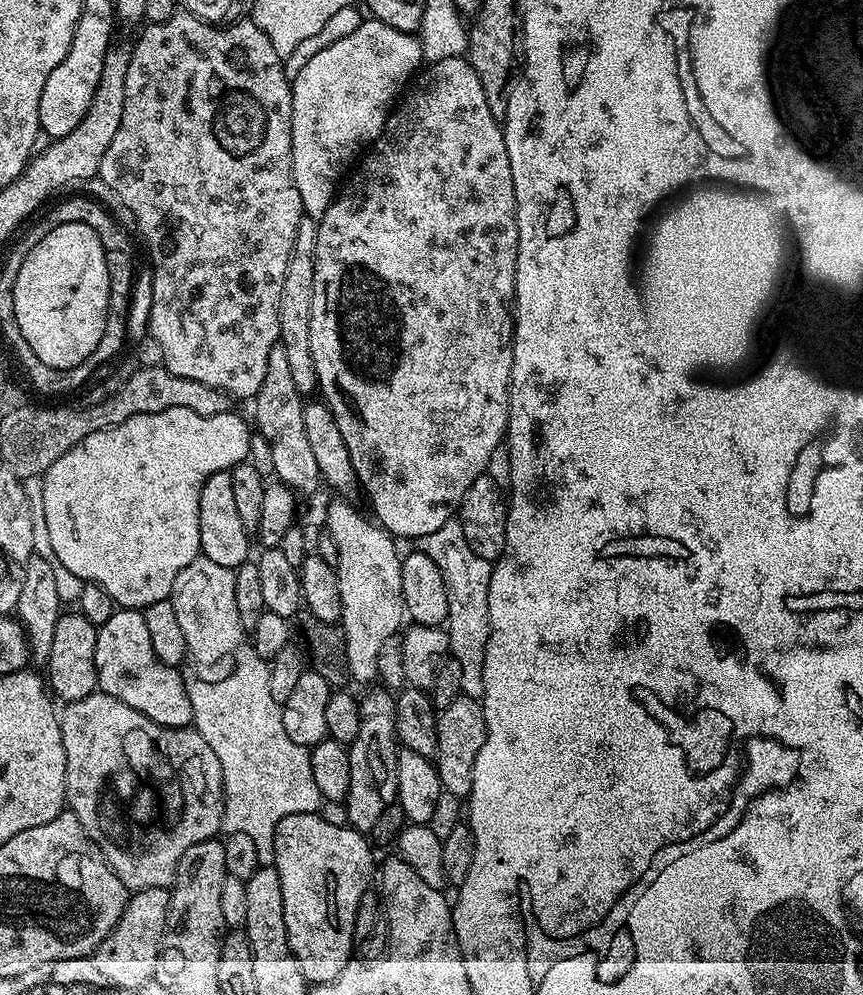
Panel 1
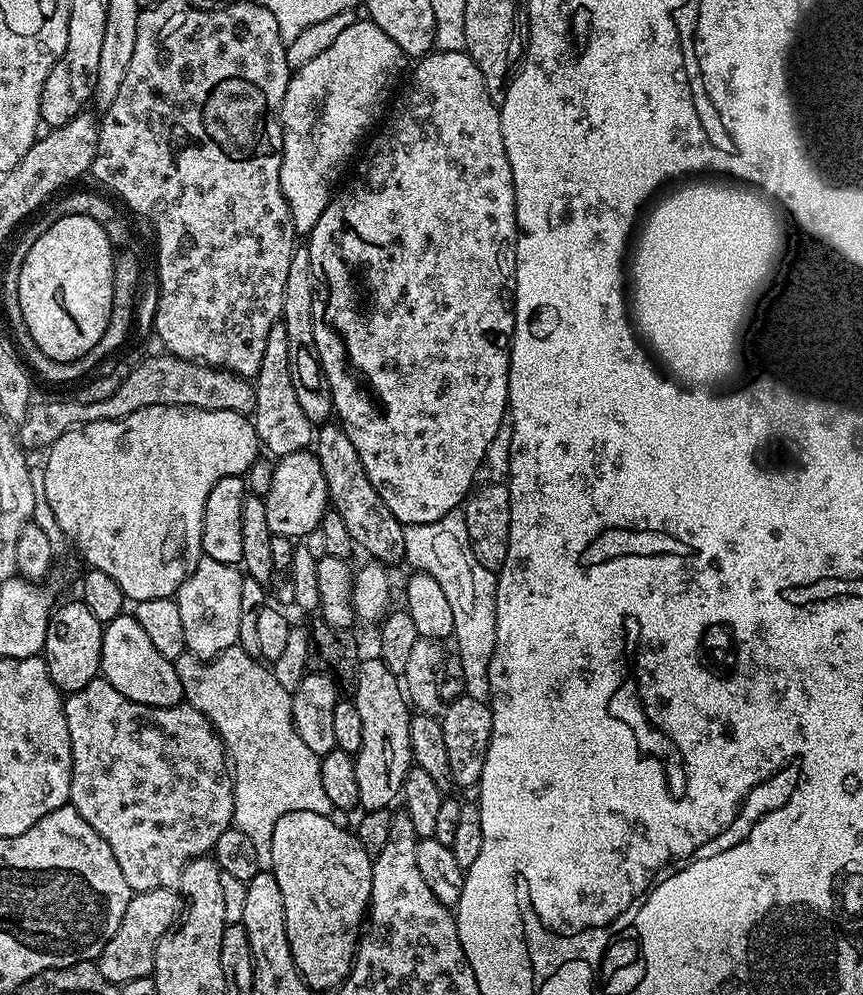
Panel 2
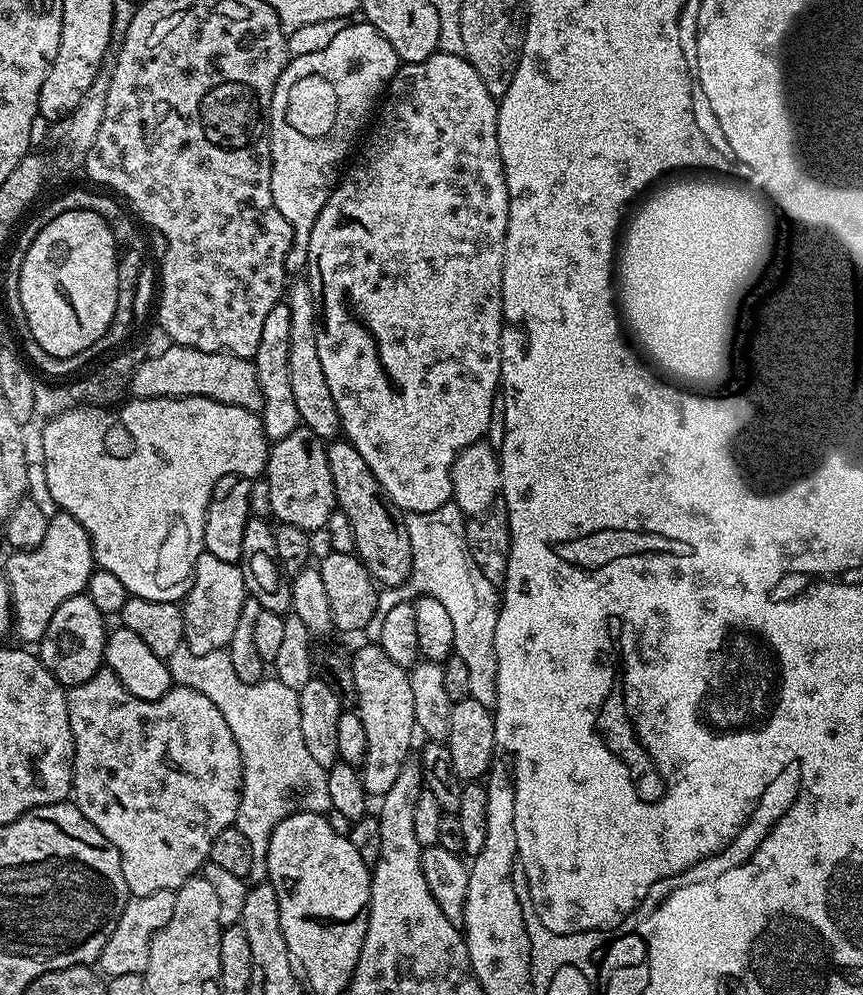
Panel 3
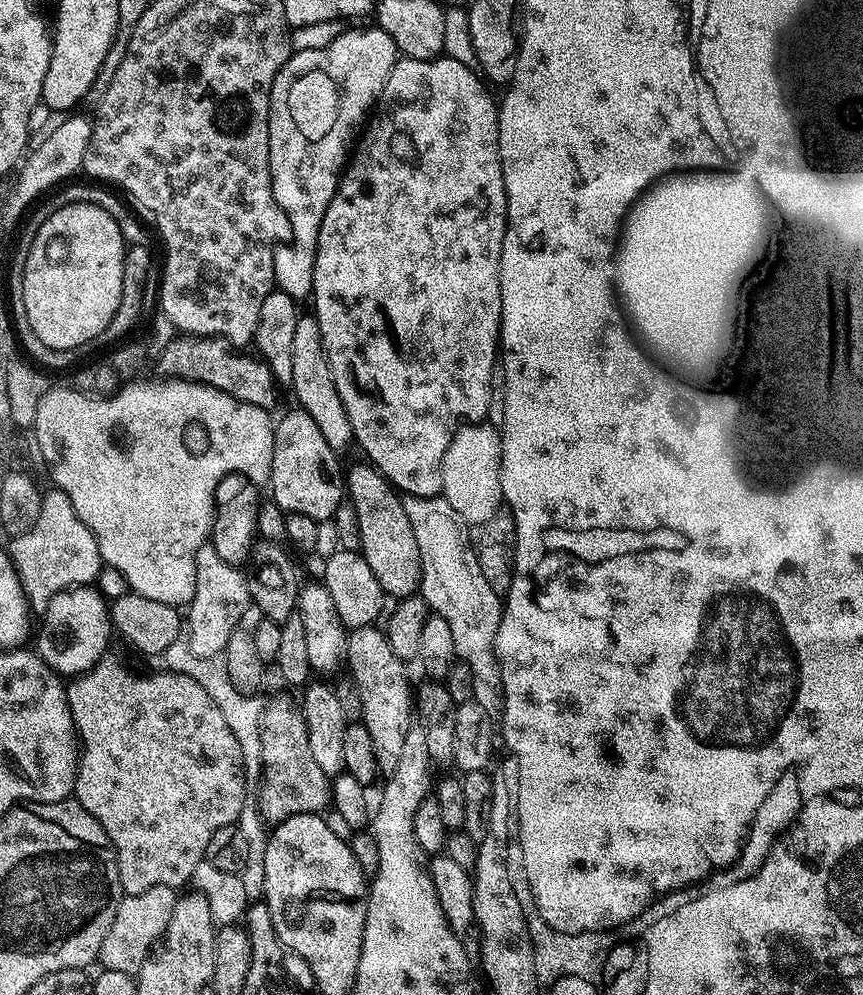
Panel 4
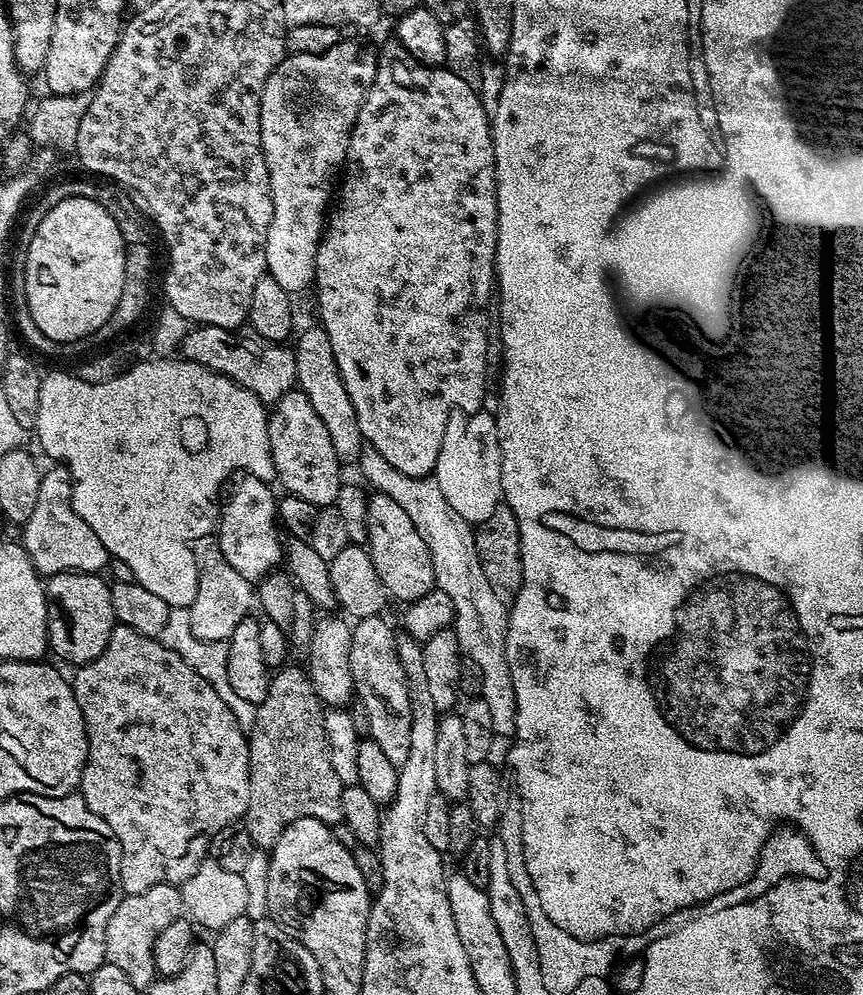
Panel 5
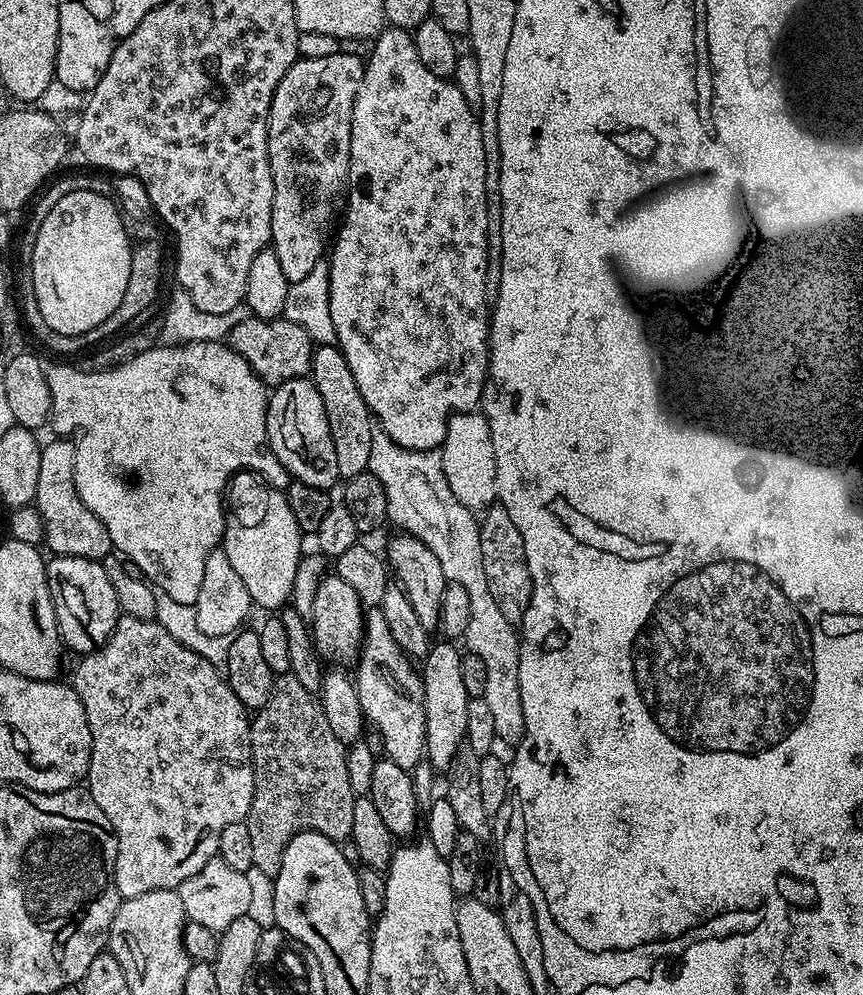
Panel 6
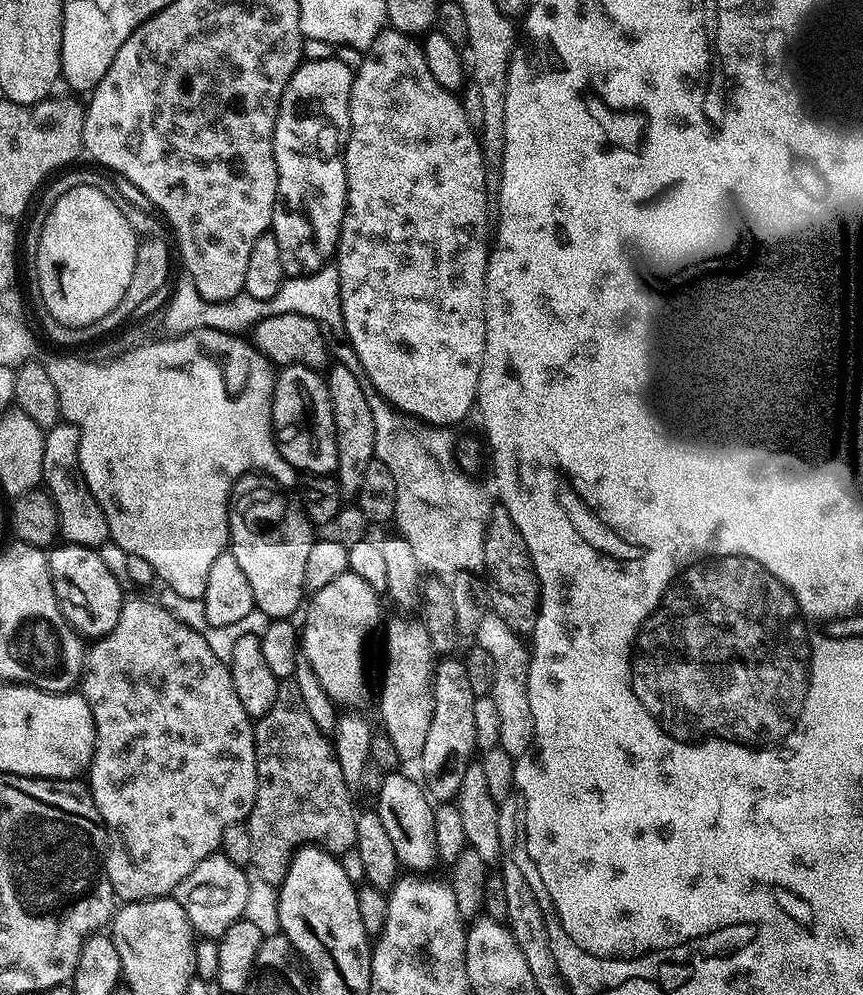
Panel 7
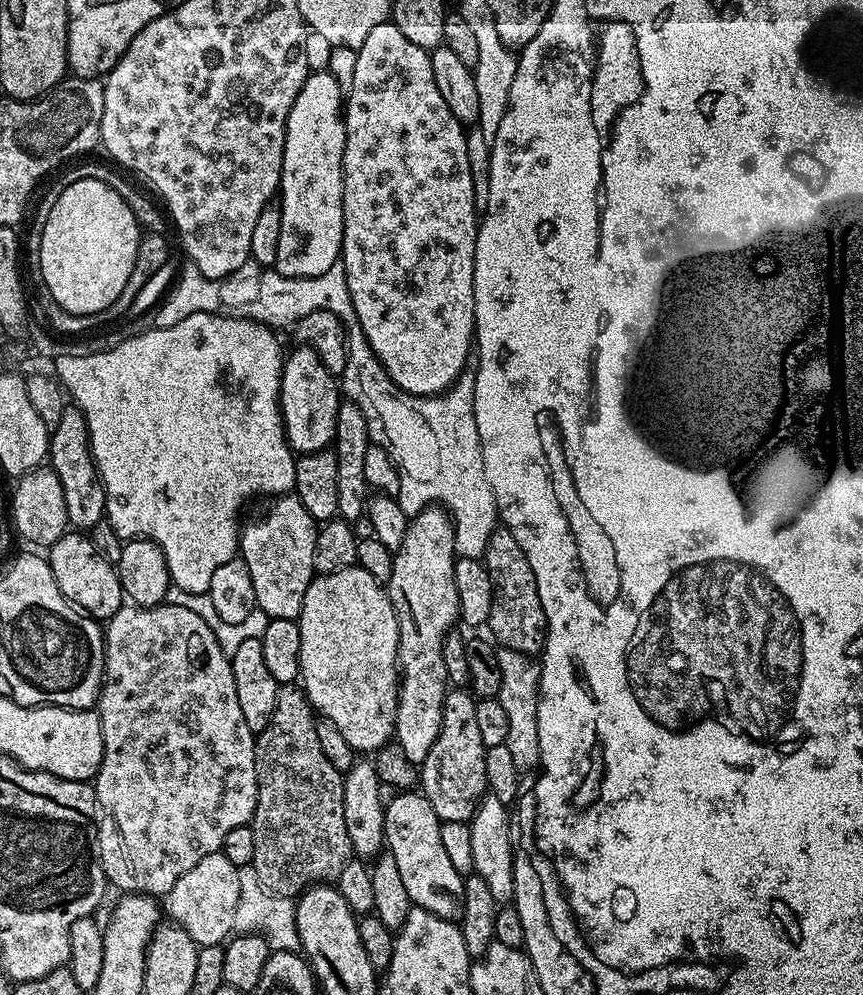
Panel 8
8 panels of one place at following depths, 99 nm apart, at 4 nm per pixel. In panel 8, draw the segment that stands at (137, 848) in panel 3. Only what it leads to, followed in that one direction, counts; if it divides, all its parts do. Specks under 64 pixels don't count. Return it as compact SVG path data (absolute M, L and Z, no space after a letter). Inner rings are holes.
M167 602L155 604L153 608L125 606L117 610L104 628L104 683L100 685L98 711L104 735L104 757L102 766L96 771L94 787L96 790L96 807L101 813L108 815L114 831L120 835L120 848L124 856L99 857L98 864L104 867L108 880L125 893L147 892L150 896L163 897L206 854L223 849L226 834L238 826L248 824L256 809L256 736L246 726L246 717L238 702L238 690L234 686L234 670L229 653L222 650L218 638L194 614L194 610L186 610L186 606L174 606Z

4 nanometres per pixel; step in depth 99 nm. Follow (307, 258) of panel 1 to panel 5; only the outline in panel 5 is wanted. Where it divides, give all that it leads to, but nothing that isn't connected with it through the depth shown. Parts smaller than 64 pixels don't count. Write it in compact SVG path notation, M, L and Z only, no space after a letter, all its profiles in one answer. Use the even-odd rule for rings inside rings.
M315 327L308 328L300 337L295 337L296 383L299 391L308 396L310 406L314 406L314 414L322 418L322 426L326 426L327 432L330 433L330 443L334 445L334 454L341 465L355 465L366 447L366 441L358 426L354 402L350 402L350 394L346 394L346 386L342 382L342 374L334 358L334 346L330 346L330 338L324 327Z

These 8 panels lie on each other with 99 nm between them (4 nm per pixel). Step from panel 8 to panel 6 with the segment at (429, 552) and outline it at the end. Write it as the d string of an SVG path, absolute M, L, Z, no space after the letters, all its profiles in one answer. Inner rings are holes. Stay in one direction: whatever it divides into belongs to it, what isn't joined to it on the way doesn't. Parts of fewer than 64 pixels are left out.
M388 646L385 652L376 652L372 656L372 668L376 672L355 673L358 698L367 723L373 724L381 731L383 755L394 766L415 770L426 756L426 714L424 713L424 682L419 671L414 669L413 661L395 647Z

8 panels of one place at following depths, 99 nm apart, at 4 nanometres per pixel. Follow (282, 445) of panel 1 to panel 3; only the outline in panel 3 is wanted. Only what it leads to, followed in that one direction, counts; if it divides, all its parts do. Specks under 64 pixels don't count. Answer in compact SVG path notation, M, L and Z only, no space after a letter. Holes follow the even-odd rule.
M287 303L276 304L274 310L270 310L270 314L267 315L254 363L264 399L264 434L269 441L275 442L286 438L286 434L301 427L298 406L294 403L294 389L290 387L290 310Z

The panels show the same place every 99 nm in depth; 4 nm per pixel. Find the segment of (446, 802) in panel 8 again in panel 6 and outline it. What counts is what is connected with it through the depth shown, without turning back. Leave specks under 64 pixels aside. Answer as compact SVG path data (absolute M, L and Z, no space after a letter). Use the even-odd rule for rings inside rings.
M452 642L433 643L422 661L424 713L426 714L426 760L433 769L451 769L465 743L466 706L469 696L462 680L462 652ZM424 667L424 668L423 668Z

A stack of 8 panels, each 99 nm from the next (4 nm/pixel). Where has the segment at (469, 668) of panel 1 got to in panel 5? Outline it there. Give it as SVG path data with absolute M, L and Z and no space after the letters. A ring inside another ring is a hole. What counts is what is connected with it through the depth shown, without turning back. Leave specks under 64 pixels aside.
M371 446L365 447L360 453L359 468L361 474L373 484L376 492L394 498L394 502L398 502L398 506L402 506L402 510L410 514L410 522L418 526L418 534L422 534L430 550L436 587L450 594L450 602L454 602L454 631L460 643L460 651L465 657L478 662L481 670L484 685L480 696L486 706L490 706L490 719L494 721L497 737L515 737L516 699L504 649L508 608L498 598L498 594L490 590L490 582L486 582L486 574L476 553L476 533L473 525L446 502L434 479L407 476L402 474L402 470L394 470L394 466L390 466L390 462L386 462L386 458L382 458L382 454L378 454L378 450Z

